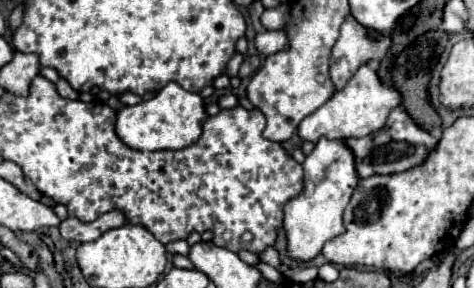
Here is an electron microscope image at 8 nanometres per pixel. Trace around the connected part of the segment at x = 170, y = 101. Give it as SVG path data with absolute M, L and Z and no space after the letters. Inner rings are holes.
M168 83L166 87L162 87L154 97L138 103L138 105L126 105L118 111L116 115L116 133L120 137L122 143L126 143L130 149L138 149L138 151L160 151L160 149L184 149L188 145L192 145L194 141L198 141L202 129L200 123L206 119L206 111L204 111L204 103L202 97L198 93L190 93L184 91L178 83Z

